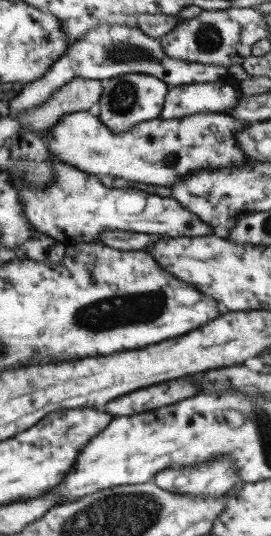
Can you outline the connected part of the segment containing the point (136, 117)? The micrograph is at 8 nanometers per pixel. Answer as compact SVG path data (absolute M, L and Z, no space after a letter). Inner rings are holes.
M126 73L113 76L101 81L101 95L98 104L99 121L113 133L123 133L132 128L135 124L144 122L159 116L161 113L162 102L170 86L147 74Z

